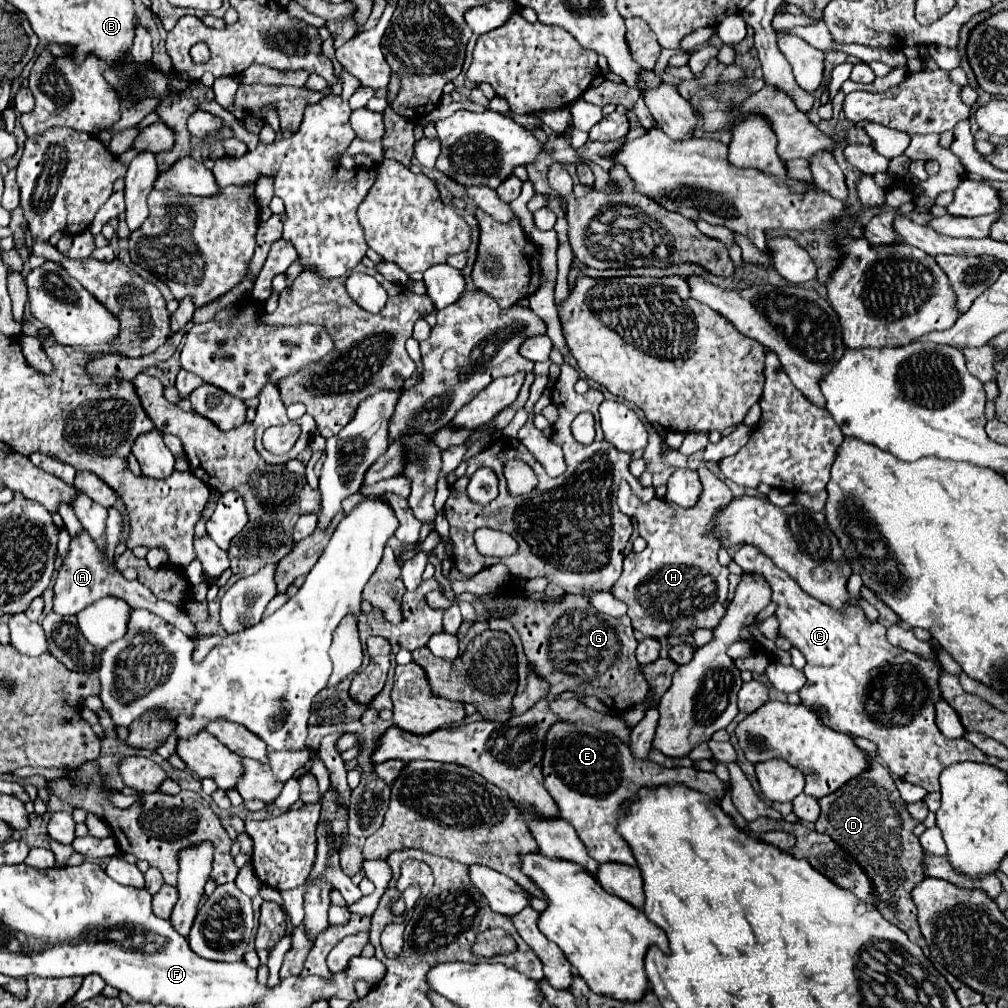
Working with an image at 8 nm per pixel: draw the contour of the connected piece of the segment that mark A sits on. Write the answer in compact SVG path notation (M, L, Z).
M108 507L106 545L102 549L98 549L98 545L94 545L94 539L84 529L78 535L72 537L70 547L68 547L68 557L64 557L62 567L58 571L58 577L56 577L56 583L54 583L54 597L52 597L54 611L60 613L60 615L76 615L86 605L90 605L90 603L94 603L102 597L112 595L112 597L124 599L134 609L148 609L150 613L156 613L156 615L164 617L170 625L174 625L174 629L178 629L186 635L198 635L196 627L190 623L186 613L176 609L172 603L154 597L154 593L148 587L144 587L138 579L136 581L124 579L122 573L114 567L114 551L116 551L116 545L118 545L120 537L122 537L122 513L114 507Z

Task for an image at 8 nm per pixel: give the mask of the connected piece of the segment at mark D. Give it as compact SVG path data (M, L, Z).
M866 759L868 769L864 773L850 779L846 785L842 785L842 789L820 799L822 815L816 821L816 831L826 833L838 841L838 845L842 845L842 849L846 849L858 861L858 865L866 869L866 875L870 875L872 883L874 905L928 955L926 941L916 921L916 907L910 897L910 891L916 887L916 883L926 877L922 865L924 849L918 837L912 833L918 823L906 811L906 803L902 801L890 771L876 759Z

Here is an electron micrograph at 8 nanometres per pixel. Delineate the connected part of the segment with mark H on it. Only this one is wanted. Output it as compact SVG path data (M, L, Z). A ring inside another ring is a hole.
M706 465L698 467L698 475L702 481L702 497L690 509L682 509L680 505L658 497L642 503L630 491L626 481L622 481L618 489L618 507L622 513L636 519L646 549L642 553L626 555L622 577L614 585L612 593L628 605L632 627L646 637L684 637L690 635L694 627L714 629L726 613L728 567L722 567L716 561L720 541L712 539L704 531L716 509L732 499L732 491Z

